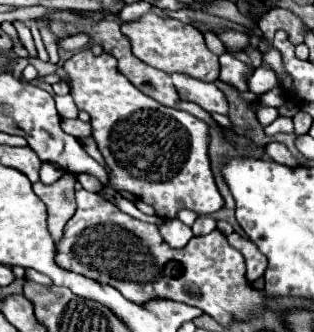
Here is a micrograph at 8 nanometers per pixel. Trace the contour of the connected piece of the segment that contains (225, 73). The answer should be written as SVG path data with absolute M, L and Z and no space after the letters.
M223 53L219 57L219 63L221 63L219 79L223 83L235 87L237 91L247 91L247 79L249 79L249 73L253 73L253 71L245 63L235 59L233 55L229 55L229 53Z

